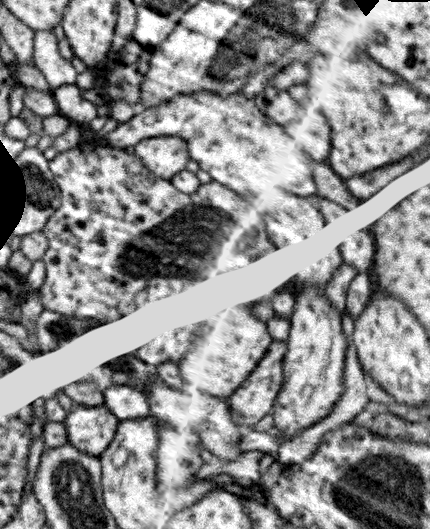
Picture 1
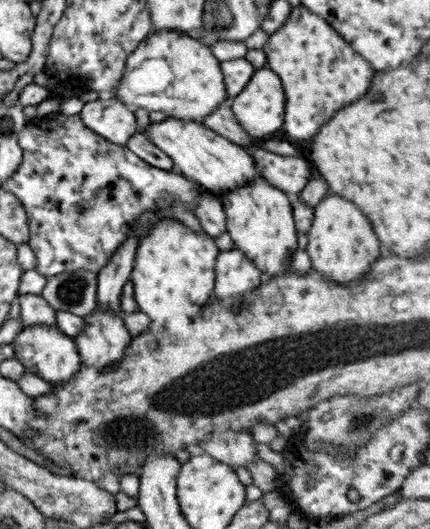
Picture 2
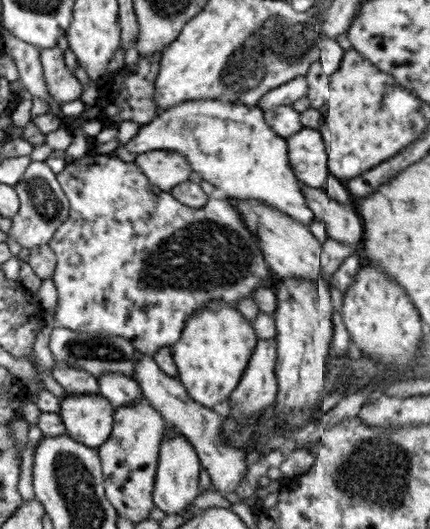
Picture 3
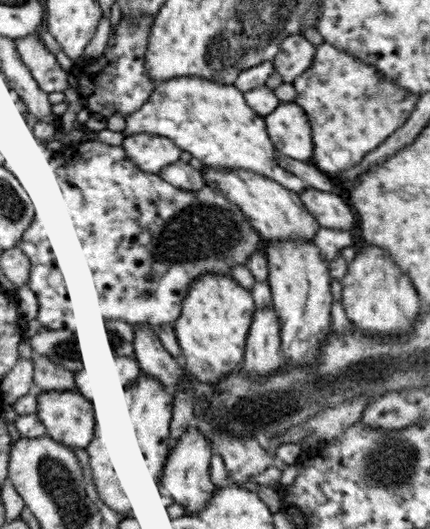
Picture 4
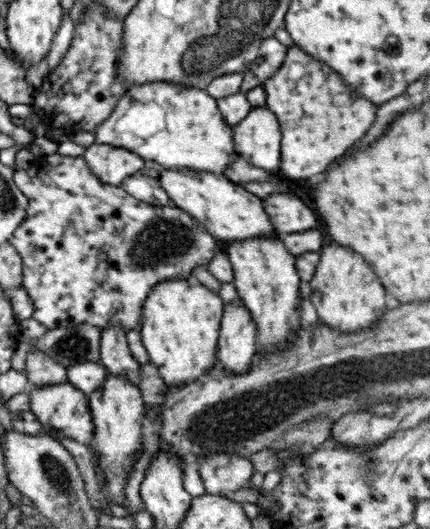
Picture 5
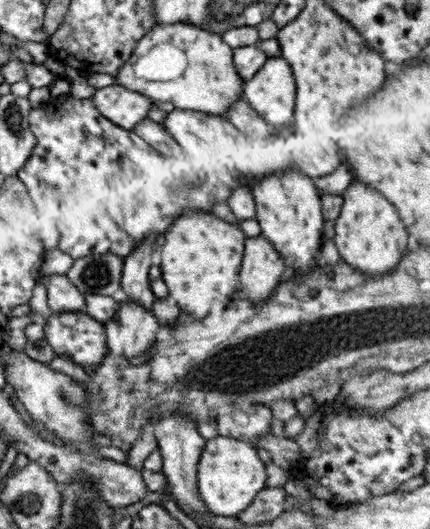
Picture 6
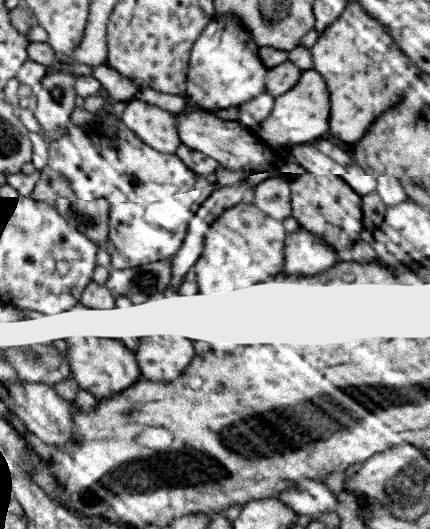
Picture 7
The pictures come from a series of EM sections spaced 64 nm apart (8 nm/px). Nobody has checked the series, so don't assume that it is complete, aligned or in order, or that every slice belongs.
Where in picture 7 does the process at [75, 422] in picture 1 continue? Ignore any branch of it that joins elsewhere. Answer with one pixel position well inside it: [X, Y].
[103, 366]

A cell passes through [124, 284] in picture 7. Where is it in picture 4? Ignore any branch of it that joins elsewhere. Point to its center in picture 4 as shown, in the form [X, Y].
[72, 350]

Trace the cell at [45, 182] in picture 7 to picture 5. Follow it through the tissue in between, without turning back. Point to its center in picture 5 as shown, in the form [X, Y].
[5, 264]

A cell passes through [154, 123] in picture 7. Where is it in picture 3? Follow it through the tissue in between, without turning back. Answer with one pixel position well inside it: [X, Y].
[165, 169]

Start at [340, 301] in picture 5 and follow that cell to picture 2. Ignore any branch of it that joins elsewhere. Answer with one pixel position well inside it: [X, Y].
[340, 244]

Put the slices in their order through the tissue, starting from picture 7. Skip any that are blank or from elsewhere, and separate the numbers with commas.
7, 2, 6, 5, 4, 3, 1

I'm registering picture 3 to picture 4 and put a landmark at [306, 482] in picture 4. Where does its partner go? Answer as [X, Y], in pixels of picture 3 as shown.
[294, 508]

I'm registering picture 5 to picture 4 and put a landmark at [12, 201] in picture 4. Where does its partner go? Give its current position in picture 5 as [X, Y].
[5, 201]

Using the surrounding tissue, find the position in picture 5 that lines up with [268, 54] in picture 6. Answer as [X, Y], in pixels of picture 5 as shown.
[253, 102]

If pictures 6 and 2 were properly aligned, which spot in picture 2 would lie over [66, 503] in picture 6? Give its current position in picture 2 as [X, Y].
[42, 524]

